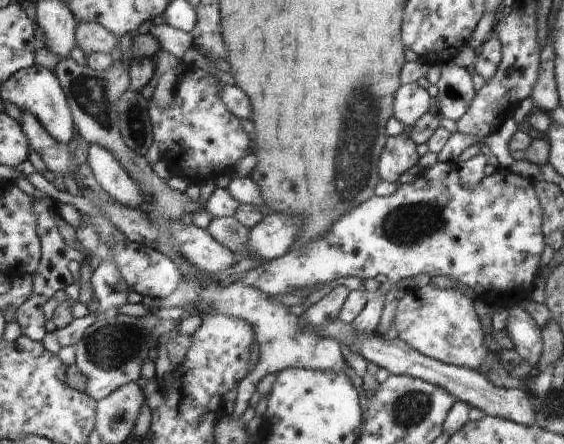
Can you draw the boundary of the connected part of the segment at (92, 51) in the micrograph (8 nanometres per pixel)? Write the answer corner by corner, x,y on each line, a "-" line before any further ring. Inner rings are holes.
77,21
76,40
77,46
84,52
86,57
96,55
97,52
108,54
116,46
114,36
96,22

